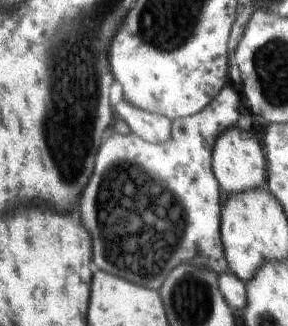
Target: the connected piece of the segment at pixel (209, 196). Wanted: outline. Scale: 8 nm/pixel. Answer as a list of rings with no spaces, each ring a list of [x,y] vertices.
[[[228,81],[205,109],[173,120],[169,139],[163,143],[151,143],[133,133],[111,131],[107,135],[97,150],[95,169],[79,201],[81,219],[93,237],[93,263],[97,269],[155,291],[161,289],[159,285],[172,269],[185,262],[204,263],[216,274],[231,273],[220,234],[223,191],[212,170],[212,149],[222,131],[237,126],[241,103]]]

